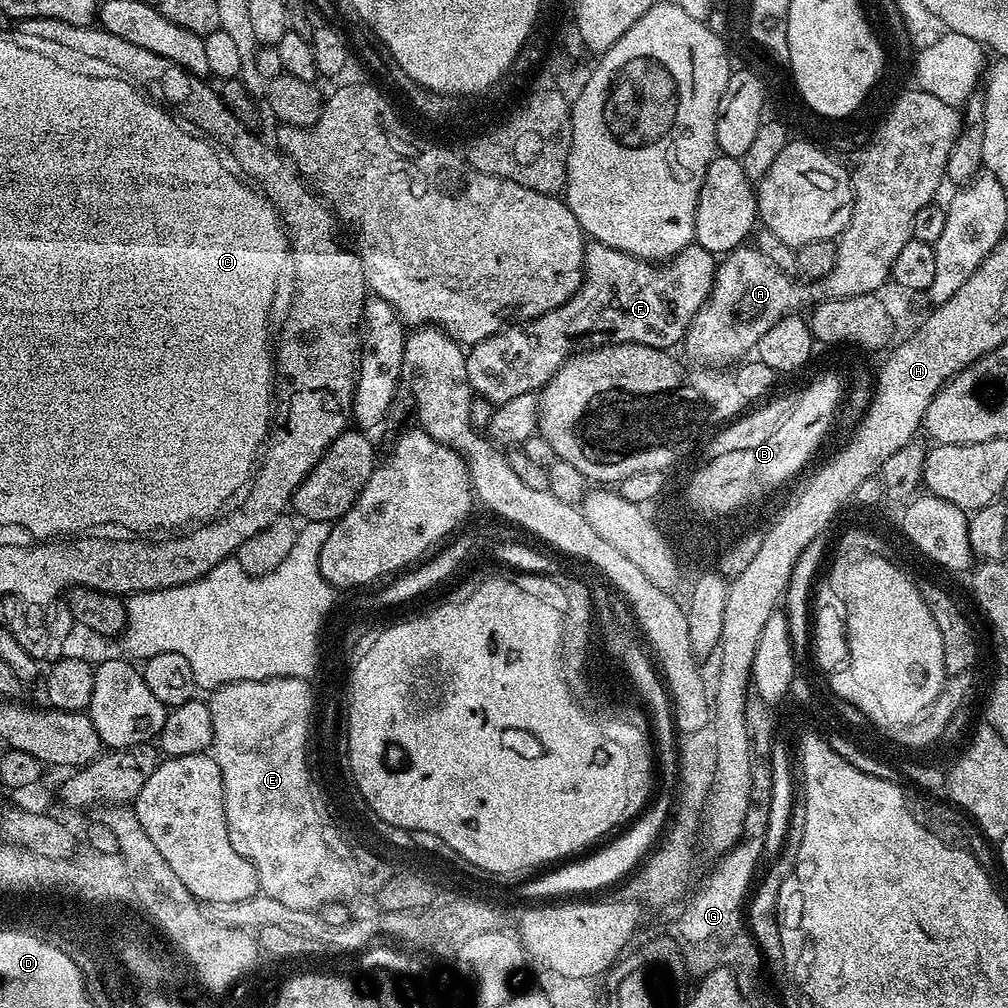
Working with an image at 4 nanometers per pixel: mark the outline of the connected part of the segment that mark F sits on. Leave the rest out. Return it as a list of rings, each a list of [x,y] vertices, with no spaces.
[[[592,242],[585,247],[584,263],[584,280],[580,288],[562,306],[532,320],[509,323],[502,331],[467,349],[466,374],[468,385],[475,395],[493,406],[499,406],[510,402],[510,398],[518,398],[518,394],[536,392],[544,387],[577,349],[601,348],[620,343],[641,343],[642,346],[674,349],[675,344],[677,347],[683,341],[685,332],[692,327],[692,319],[700,307],[708,301],[718,260],[713,253],[695,242],[671,260],[660,263],[639,260],[622,250]]]

